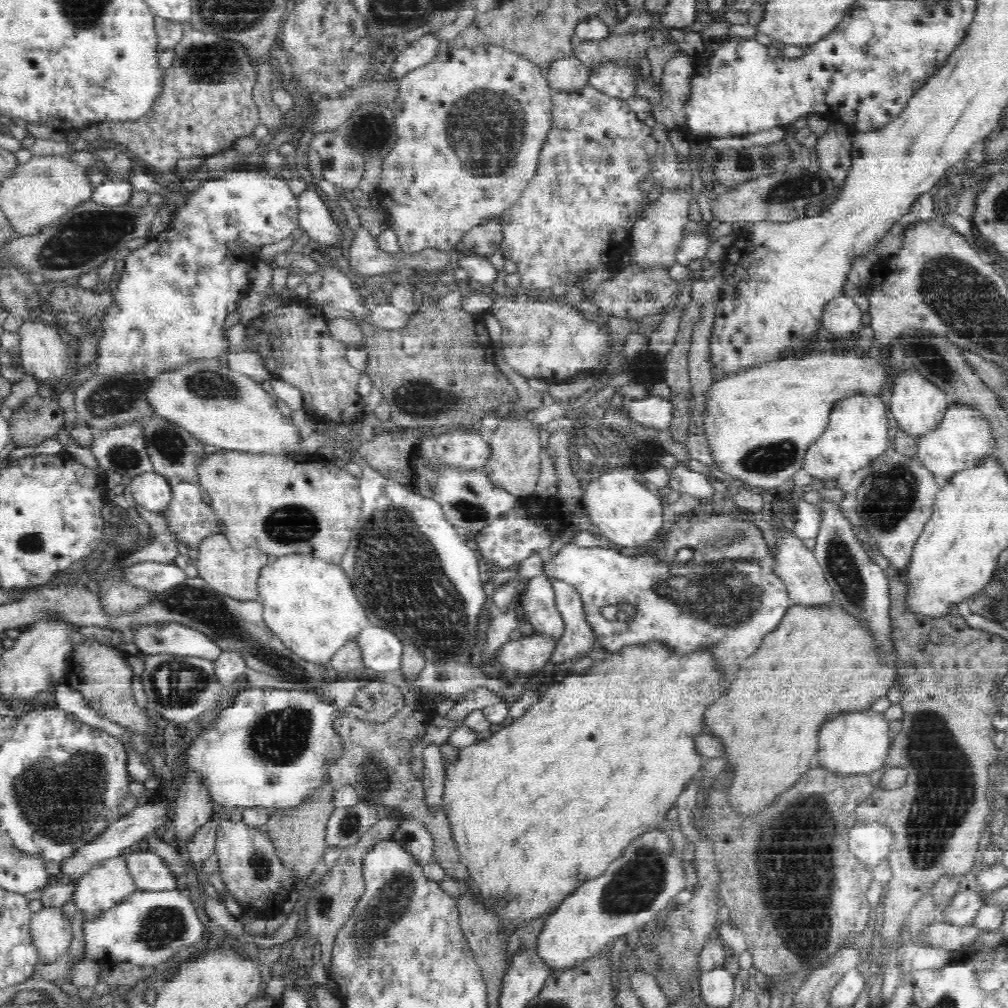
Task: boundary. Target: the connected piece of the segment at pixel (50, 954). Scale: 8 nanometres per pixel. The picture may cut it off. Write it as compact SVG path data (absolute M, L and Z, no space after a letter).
M43 908L33 913L29 925L31 926L31 939L41 963L52 962L72 942L71 920L66 918L62 909Z

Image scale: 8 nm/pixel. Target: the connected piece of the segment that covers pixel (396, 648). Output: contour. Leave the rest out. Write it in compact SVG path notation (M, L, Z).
M369 624L355 638L364 667L376 671L396 671L400 668L403 642L389 630Z

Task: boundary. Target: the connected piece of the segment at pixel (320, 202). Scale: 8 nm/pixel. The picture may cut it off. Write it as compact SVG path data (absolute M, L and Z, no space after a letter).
M311 184L300 196L299 226L306 230L310 238L325 248L338 246L344 242L344 225L340 226L338 218L330 211L328 202L316 192Z

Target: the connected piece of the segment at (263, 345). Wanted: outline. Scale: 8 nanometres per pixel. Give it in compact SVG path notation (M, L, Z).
M296 294L286 300L282 306L276 306L274 310L252 318L246 324L244 331L243 344L249 346L249 350L261 358L264 368L274 379L292 384L300 391L302 408L311 419L332 425L346 424L348 426L365 414L366 406L361 401L362 396L358 392L359 378L364 372L352 366L348 360L348 346L331 336L322 307L313 307L310 299Z

